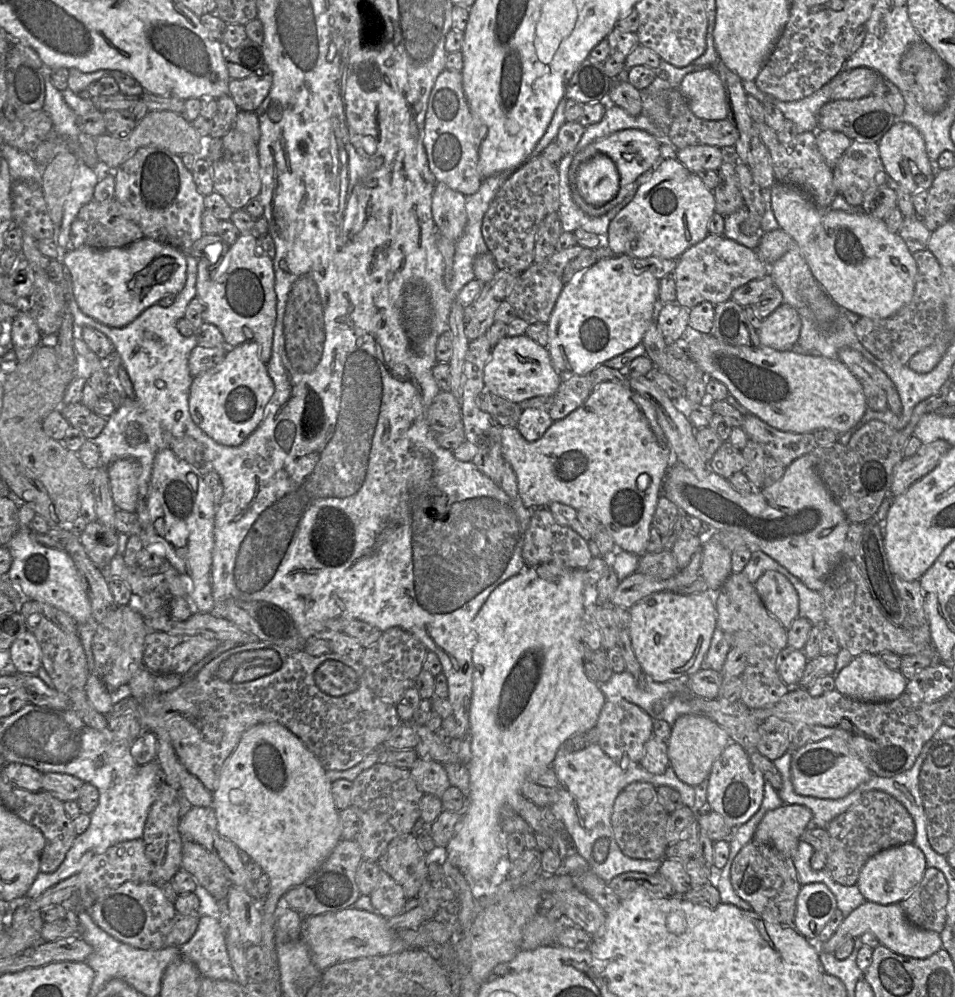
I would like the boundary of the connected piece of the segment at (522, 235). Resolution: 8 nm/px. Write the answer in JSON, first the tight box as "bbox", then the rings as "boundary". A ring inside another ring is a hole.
{"bbox":[482,154,560,274],"boundary":[[[542,154],[528,158],[521,167],[511,172],[498,191],[484,215],[482,235],[499,269],[513,274],[521,274],[534,263],[536,234],[542,220],[552,212],[558,212],[560,206],[558,164],[553,164]]]}

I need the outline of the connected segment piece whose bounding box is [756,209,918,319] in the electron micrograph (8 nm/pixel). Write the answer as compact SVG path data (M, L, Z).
M840 210L823 211L823 219L804 246L798 246L783 230L767 232L756 252L766 265L773 265L794 247L798 247L813 276L840 308L872 319L887 318L914 294L918 266L913 253L897 233L888 230L884 220Z

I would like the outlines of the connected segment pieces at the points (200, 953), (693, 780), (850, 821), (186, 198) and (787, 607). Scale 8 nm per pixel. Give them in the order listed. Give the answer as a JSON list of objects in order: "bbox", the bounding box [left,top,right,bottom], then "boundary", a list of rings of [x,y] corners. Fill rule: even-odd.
[{"bbox":[180,915,236,981],"boundary":[[[201,915],[196,932],[180,947],[180,954],[194,963],[204,977],[236,981],[226,946],[225,927],[217,917]]]},{"bbox":[668,714,730,787],"boundary":[[[697,714],[681,715],[672,725],[668,742],[670,766],[681,781],[696,787],[709,777],[714,762],[730,742],[728,733],[711,718]]]},{"bbox":[825,790,915,885],"boundary":[[[879,790],[864,793],[848,810],[835,817],[826,827],[830,836],[830,851],[825,870],[843,885],[857,885],[863,865],[876,853],[904,843],[913,843],[915,823],[907,809],[893,796]]]},{"bbox":[114,147,205,255],"boundary":[[[141,147],[114,171],[114,175],[114,199],[127,210],[144,237],[189,255],[188,250],[204,234],[201,216],[205,210],[205,196],[197,190],[181,156],[158,147]]]},{"bbox":[754,570,799,629],"boundary":[[[768,570],[754,587],[768,612],[786,629],[799,617],[799,597],[793,584],[780,572]]]}]

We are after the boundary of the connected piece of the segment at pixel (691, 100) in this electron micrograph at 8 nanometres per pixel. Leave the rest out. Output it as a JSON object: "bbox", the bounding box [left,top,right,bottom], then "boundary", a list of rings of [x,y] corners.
{"bbox":[679,67,727,121],"boundary":[[[711,67],[687,74],[682,79],[679,90],[696,117],[708,121],[727,119],[723,84]]]}

